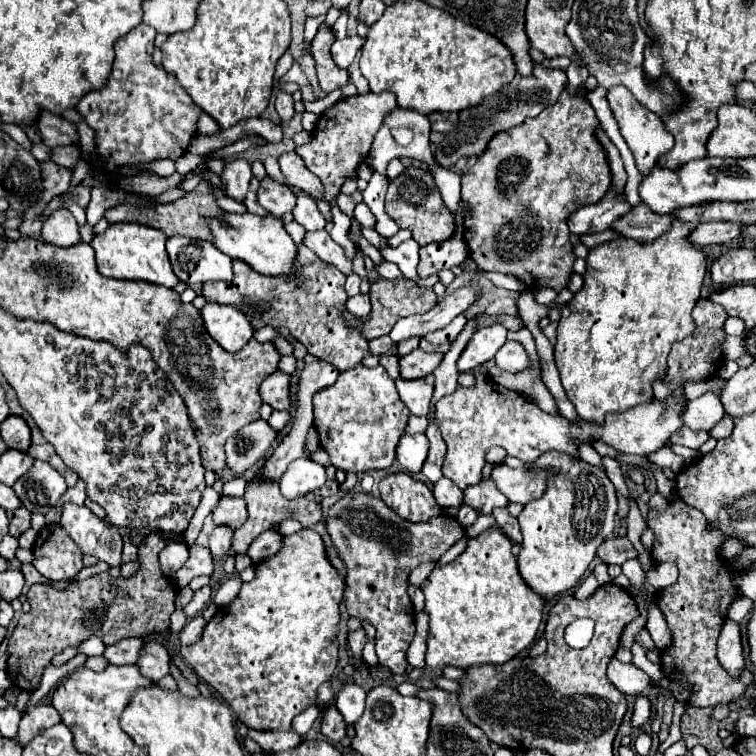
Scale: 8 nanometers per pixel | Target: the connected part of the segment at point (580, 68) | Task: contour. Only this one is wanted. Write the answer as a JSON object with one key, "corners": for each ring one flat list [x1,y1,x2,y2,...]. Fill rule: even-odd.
{"corners":[[570,64,566,68,566,74,568,74,568,86,566,86,566,90,576,96,576,92,580,92,578,88,584,86,584,82,588,78,588,70,586,70,584,64]]}

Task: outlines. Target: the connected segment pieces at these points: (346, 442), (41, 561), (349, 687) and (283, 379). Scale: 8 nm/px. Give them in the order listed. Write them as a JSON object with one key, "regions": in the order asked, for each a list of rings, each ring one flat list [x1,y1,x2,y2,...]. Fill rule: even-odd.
{"regions":[[[384,366,352,368,340,372,338,380,314,394,314,424,320,434,320,446,330,454,330,462,348,472,388,470,396,460,396,446,404,434,410,416,400,400,394,380]],[[48,524,34,542,34,566,48,580,72,580,82,566,82,552,60,524]],[[352,682,346,684,336,698,336,708,340,710,340,714,344,716,344,720,348,724,347,735,349,737,355,736,355,729,352,724,358,720,358,716,362,716,364,702,366,702,366,692]],[[274,372,274,376,268,376,266,382,260,388,260,396,264,402,268,402,276,410,288,410,292,404,290,398,290,374]]]}

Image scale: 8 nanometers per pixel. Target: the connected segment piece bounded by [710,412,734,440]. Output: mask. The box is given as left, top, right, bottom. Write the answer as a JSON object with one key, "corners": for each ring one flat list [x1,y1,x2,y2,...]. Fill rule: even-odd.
{"corners":[[724,412,724,418,710,430,710,436,714,436,714,438,720,440,720,438,730,436,732,430,734,430,734,418,728,412]]}

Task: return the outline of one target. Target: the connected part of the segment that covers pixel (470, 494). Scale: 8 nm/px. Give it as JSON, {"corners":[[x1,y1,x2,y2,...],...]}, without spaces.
{"corners":[[486,478,480,484,468,486,464,490,464,504,476,508,480,514,490,514,498,506,508,506,508,500,496,488,494,480,492,478]]}

